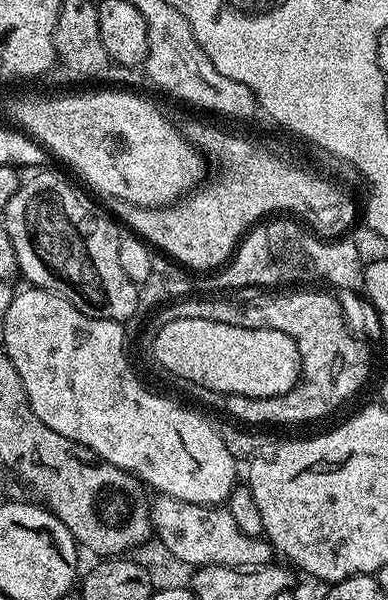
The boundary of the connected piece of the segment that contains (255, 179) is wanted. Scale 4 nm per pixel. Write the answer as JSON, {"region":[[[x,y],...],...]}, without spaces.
{"region":[[[191,125],[188,129],[185,129],[186,136],[191,138],[194,142],[198,143],[200,152],[205,154],[208,158],[211,157],[213,160],[216,161],[217,164],[223,168],[223,174],[220,175],[219,178],[216,179],[212,185],[207,187],[200,186],[195,190],[192,190],[190,195],[178,200],[173,205],[165,205],[162,207],[148,207],[146,205],[128,205],[126,203],[119,203],[116,204],[113,209],[114,216],[118,218],[120,222],[124,226],[125,224],[128,225],[130,232],[132,234],[138,235],[142,240],[146,241],[148,245],[154,247],[158,250],[159,253],[166,255],[171,261],[178,263],[180,266],[186,267],[188,265],[191,269],[207,269],[203,271],[215,271],[218,270],[220,267],[227,265],[227,263],[232,258],[233,254],[236,251],[236,246],[239,245],[241,238],[251,229],[258,222],[262,222],[264,218],[268,215],[275,215],[278,214],[280,211],[278,209],[284,209],[282,211],[284,214],[287,215],[294,215],[296,218],[302,219],[319,237],[324,239],[339,239],[344,236],[343,233],[346,231],[347,228],[350,227],[351,224],[355,221],[355,201],[353,198],[350,197],[349,194],[346,193],[345,190],[342,189],[339,185],[334,185],[331,181],[326,181],[323,177],[318,177],[315,173],[306,173],[303,169],[294,169],[291,165],[286,165],[285,162],[282,161],[279,157],[274,157],[273,154],[270,153],[267,149],[262,149],[259,145],[254,145],[251,141],[246,141],[243,137],[234,137],[231,133],[226,133],[223,129],[214,129],[213,126],[209,125],[202,129],[202,131],[197,131],[196,127]]]}

